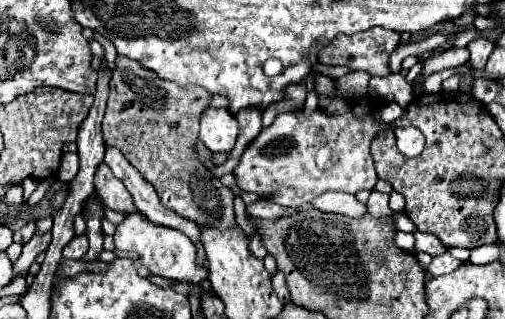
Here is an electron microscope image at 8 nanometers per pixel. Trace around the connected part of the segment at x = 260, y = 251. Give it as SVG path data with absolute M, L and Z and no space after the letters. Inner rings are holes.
M255 232L255 234L253 234L253 238L251 238L251 242L249 242L249 250L251 250L251 254L253 254L255 258L259 258L259 260L263 260L263 258L265 258L267 250L265 250L265 246L263 246L261 238L259 238L259 232Z

